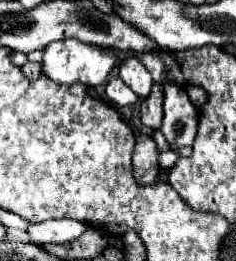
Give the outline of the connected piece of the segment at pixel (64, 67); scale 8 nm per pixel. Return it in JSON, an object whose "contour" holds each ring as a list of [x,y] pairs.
{"contour":[[[63,40],[63,42],[47,44],[43,48],[41,74],[57,84],[81,82],[85,86],[99,86],[107,82],[107,76],[115,64],[121,64],[121,60],[117,60],[113,52],[97,52],[97,48],[89,48],[89,44],[81,44],[77,40]]]}

